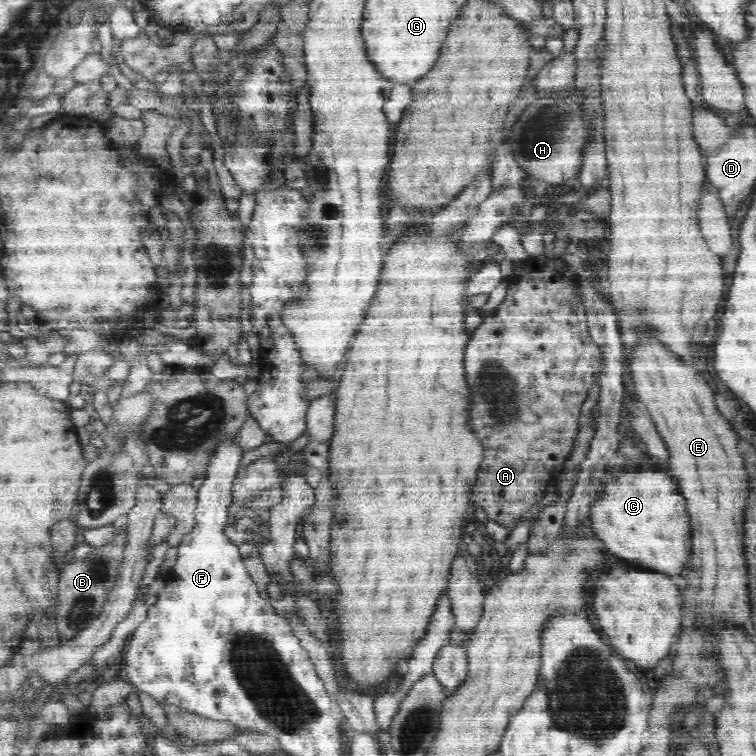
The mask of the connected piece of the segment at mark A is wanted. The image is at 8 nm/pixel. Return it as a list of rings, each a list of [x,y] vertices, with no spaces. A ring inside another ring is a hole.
[[[538,254],[527,257],[525,260],[517,262],[513,268],[514,272],[505,281],[507,283],[507,293],[500,305],[488,316],[472,334],[470,346],[466,348],[466,376],[470,378],[470,386],[474,386],[474,426],[478,426],[478,434],[482,434],[482,444],[486,447],[484,450],[483,462],[476,471],[476,478],[471,490],[470,503],[482,512],[490,520],[500,523],[511,530],[517,523],[520,514],[530,508],[530,504],[536,498],[546,494],[548,487],[556,483],[558,476],[563,471],[567,455],[572,449],[572,442],[578,429],[578,418],[580,410],[583,408],[590,390],[594,384],[601,380],[601,374],[604,372],[604,359],[600,343],[592,338],[587,323],[585,306],[580,297],[576,297],[576,284],[579,275],[570,269],[568,264],[560,259],[560,255]]]

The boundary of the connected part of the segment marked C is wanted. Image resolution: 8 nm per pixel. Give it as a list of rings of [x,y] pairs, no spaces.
[[[654,470],[622,473],[614,480],[614,486],[606,486],[604,497],[598,499],[593,508],[593,516],[594,522],[598,522],[598,535],[608,550],[656,572],[680,574],[686,570],[694,528],[688,498],[680,492],[680,486],[673,476]]]

